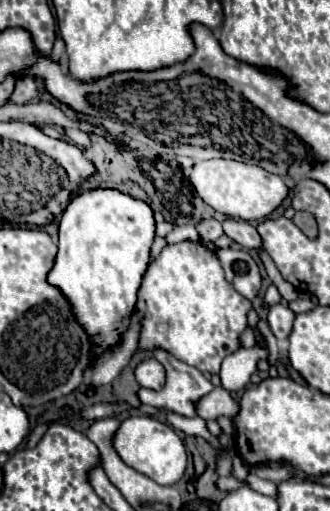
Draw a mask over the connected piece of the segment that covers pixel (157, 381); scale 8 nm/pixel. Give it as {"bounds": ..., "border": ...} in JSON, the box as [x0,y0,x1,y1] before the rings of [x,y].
{"bounds":[135,358,165,390],"border":[[[147,358],[137,364],[135,378],[137,378],[139,386],[143,386],[143,388],[161,390],[165,384],[165,368],[155,358]]]}

